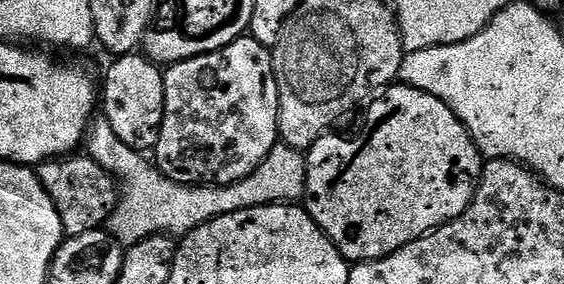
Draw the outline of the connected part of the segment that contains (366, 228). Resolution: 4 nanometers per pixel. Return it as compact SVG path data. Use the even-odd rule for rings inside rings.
M399 82L376 95L367 110L367 129L356 140L342 140L336 134L328 134L305 152L305 207L313 222L319 224L319 229L338 246L348 262L383 260L428 232L457 219L471 205L479 189L485 163L467 127L445 102L441 102L441 98L433 98L433 94L425 94Z

